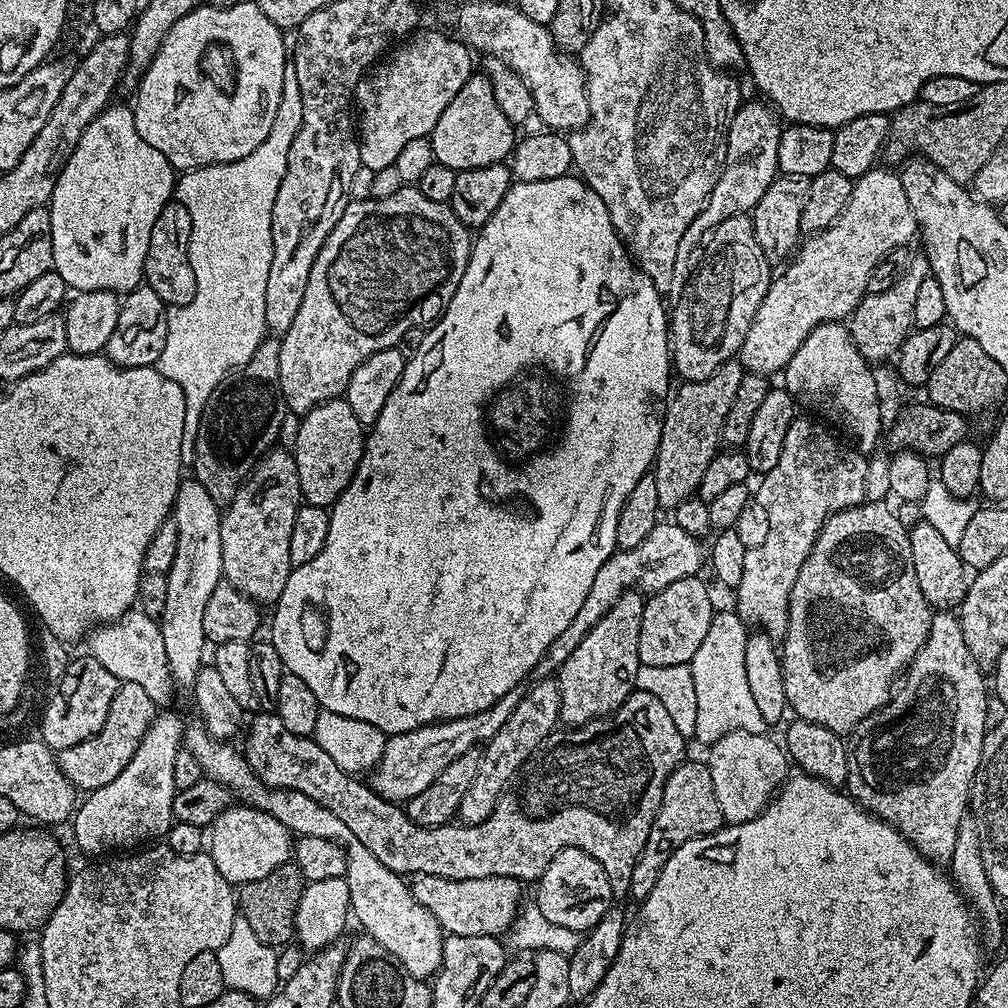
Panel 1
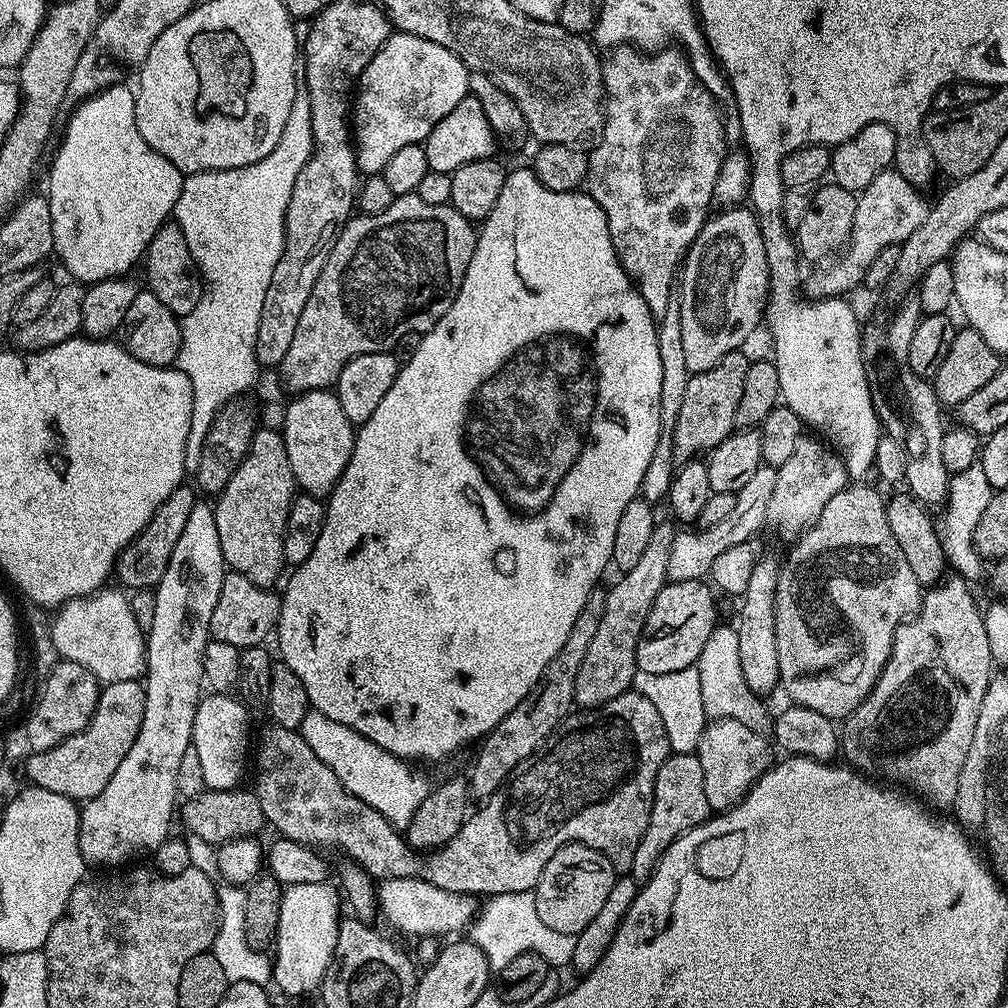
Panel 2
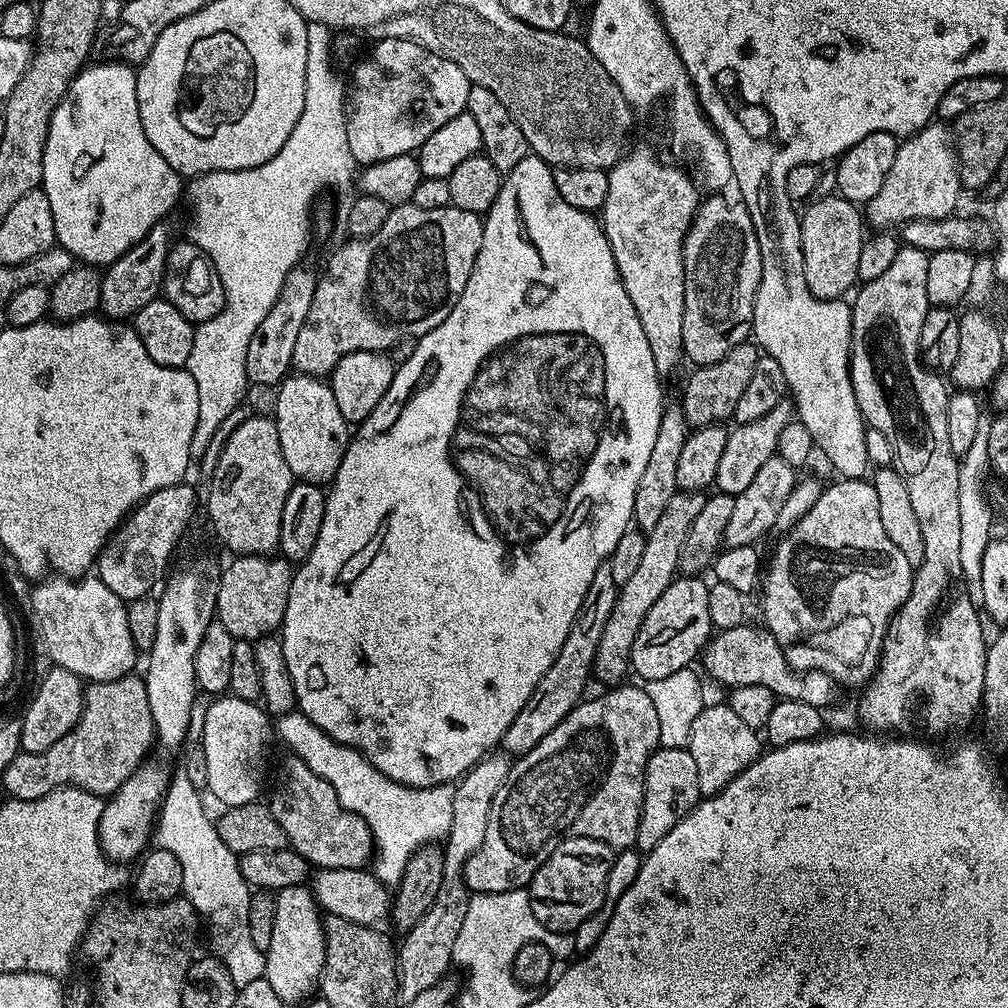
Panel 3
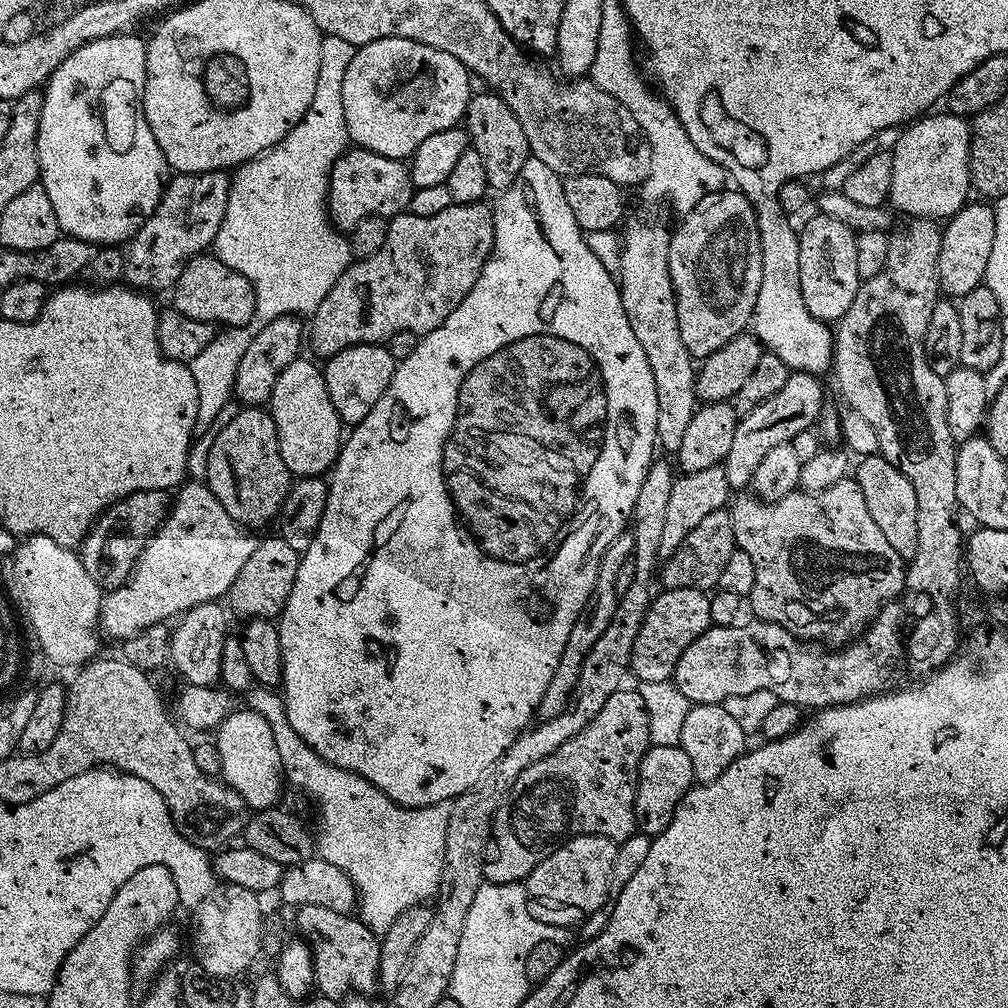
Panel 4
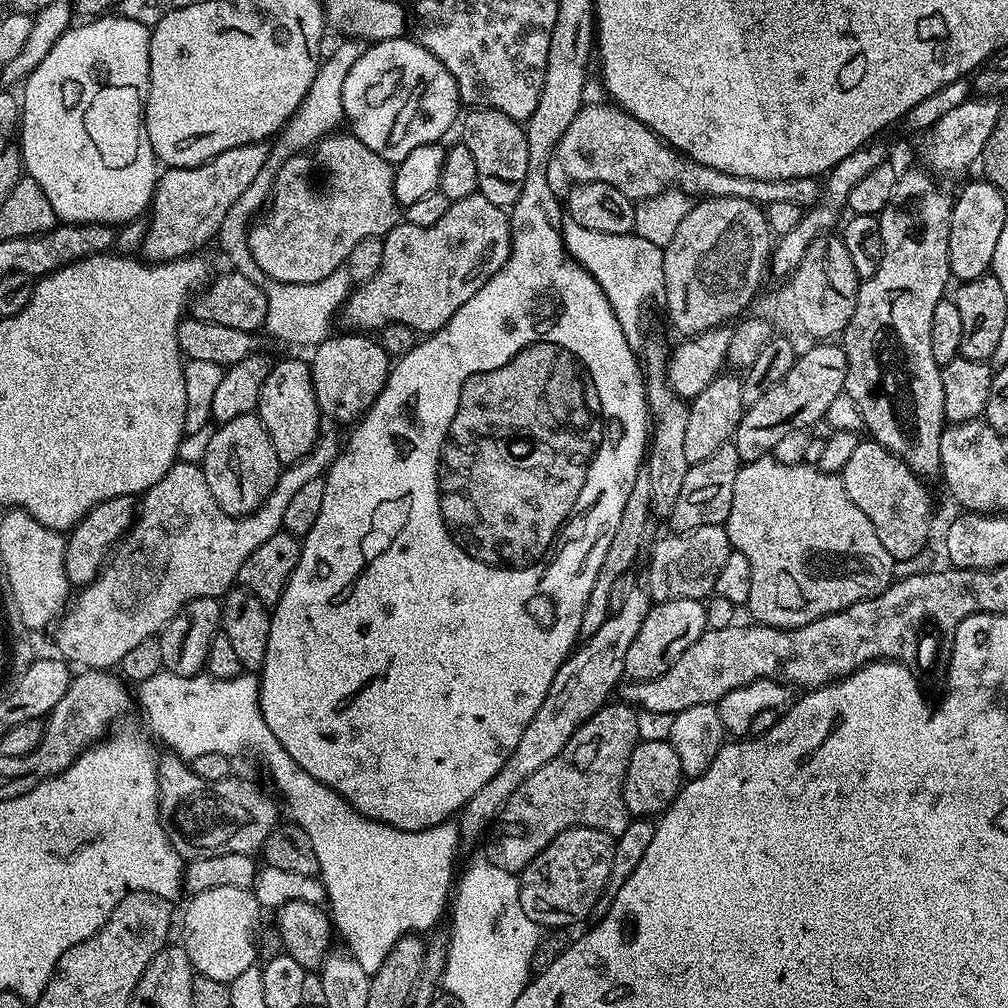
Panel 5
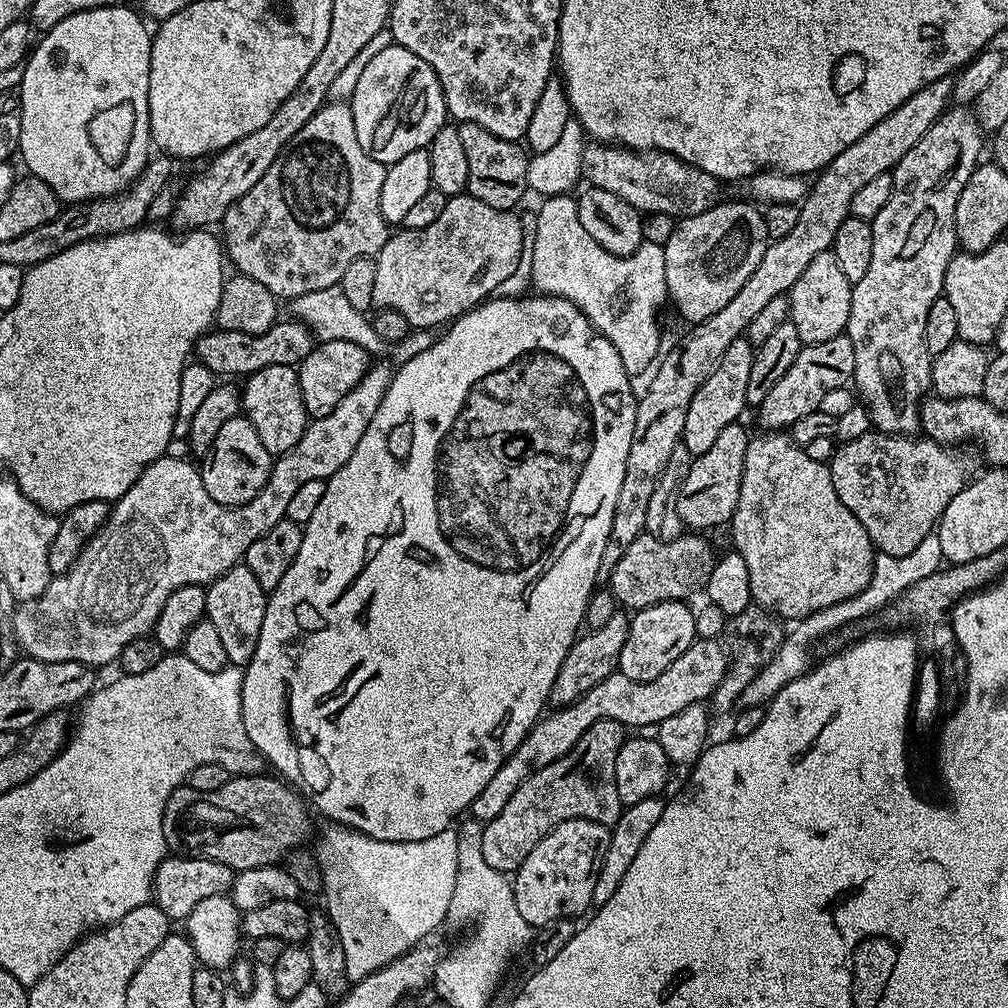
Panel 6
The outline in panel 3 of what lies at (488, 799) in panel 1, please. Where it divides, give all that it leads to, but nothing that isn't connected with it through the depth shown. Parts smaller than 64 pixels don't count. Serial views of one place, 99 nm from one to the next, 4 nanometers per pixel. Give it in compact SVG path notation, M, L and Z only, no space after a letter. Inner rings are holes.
M604 561L602 566L598 566L597 573L590 582L582 606L579 607L570 631L566 634L566 641L558 652L558 658L554 658L554 666L550 666L550 670L542 674L542 682L538 682L534 694L530 694L526 706L518 710L518 718L510 722L510 730L506 730L502 748L509 756L519 758L524 753L534 750L534 746L538 746L538 742L542 742L542 738L546 738L546 734L550 734L554 726L558 726L558 722L562 722L566 714L570 714L570 710L580 703L585 695L584 687L588 684L588 676L590 680L593 675L598 643L602 640L606 622L613 613L618 592L619 585L611 577L608 562Z

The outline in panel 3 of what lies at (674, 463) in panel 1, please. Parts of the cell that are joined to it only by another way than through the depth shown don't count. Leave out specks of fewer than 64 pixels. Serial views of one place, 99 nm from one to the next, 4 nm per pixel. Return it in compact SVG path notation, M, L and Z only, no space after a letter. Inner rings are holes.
M745 342L734 346L734 350L726 354L726 358L713 364L701 364L695 369L696 373L684 384L682 400L685 422L689 429L732 420L734 406L738 406L738 398L742 395L742 390L746 390L746 382L750 382L754 362L758 362L761 354L761 349L755 343Z

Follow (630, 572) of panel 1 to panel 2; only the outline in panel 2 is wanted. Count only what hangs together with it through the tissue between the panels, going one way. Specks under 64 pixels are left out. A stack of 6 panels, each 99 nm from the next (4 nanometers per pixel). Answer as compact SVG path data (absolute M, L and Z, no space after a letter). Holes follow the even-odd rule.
M762 466L754 470L750 482L742 486L742 490L736 493L736 505L722 522L716 522L710 528L699 530L700 532L677 531L672 543L672 557L668 563L668 574L672 580L704 580L711 573L714 566L714 558L730 546L738 546L738 542L746 542L756 538L768 524L768 507L770 498L774 494L777 469Z

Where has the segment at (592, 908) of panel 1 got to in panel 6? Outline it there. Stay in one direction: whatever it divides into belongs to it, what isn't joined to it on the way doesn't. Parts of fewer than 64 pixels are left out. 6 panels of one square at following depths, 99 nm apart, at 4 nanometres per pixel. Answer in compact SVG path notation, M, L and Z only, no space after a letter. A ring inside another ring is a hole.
M567 820L550 830L550 834L546 834L546 838L542 838L542 842L538 842L538 846L530 850L530 854L526 854L526 862L522 862L512 880L514 902L518 902L518 911L522 913L522 918L526 918L530 925L539 926L555 920L571 920L580 918L580 915L583 917L592 908L594 882L598 882L598 870L602 870L606 846L610 846L609 825L593 820Z

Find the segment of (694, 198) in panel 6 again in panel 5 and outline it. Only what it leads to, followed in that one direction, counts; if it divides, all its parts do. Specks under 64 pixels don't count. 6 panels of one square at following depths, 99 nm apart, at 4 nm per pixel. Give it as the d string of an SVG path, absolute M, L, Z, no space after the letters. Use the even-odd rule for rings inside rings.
M588 102L566 126L566 134L556 144L554 160L569 176L569 181L606 182L614 190L622 190L634 202L661 196L672 189L692 198L742 198L751 204L766 206L770 202L794 202L805 210L821 203L822 184L815 176L763 180L735 176L714 170L688 156L677 154L642 122L612 102Z

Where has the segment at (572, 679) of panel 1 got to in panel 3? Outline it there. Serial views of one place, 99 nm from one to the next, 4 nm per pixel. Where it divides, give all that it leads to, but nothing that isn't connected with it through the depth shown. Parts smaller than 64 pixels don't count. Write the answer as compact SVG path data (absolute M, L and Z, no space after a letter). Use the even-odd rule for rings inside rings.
M676 491L667 503L662 518L659 518L653 529L646 532L646 550L642 553L642 559L638 561L638 571L625 584L619 585L613 613L610 614L602 633L602 640L598 643L594 676L595 679L600 679L604 686L619 685L629 675L632 647L638 638L638 630L646 614L650 614L650 606L654 606L654 602L658 602L658 598L666 594L666 586L670 586L673 580L677 579L686 534L690 534L694 518L702 514L705 499L704 492Z

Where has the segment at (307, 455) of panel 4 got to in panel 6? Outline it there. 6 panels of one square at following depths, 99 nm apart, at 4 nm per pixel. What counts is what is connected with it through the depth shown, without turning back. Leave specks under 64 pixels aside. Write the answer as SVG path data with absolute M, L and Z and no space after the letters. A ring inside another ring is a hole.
M266 366L247 377L242 384L242 412L254 430L258 430L262 446L266 446L273 458L289 452L310 423L308 411L302 402L302 390L298 386L297 369L293 366Z

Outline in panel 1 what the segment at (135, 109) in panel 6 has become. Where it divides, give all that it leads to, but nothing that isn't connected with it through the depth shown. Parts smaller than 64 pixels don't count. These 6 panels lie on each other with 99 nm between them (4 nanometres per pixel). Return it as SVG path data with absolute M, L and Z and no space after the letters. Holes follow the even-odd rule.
M116 107L105 108L90 126L86 126L82 142L78 142L74 154L70 154L54 186L48 208L52 227L52 267L69 289L76 292L106 290L127 294L141 287L150 230L158 214L162 214L162 206L169 204L176 191L177 169L138 134L131 107Z

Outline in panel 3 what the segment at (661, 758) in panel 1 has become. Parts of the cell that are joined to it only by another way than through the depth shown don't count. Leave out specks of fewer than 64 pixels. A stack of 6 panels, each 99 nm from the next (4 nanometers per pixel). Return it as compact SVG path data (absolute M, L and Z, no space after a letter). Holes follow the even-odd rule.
M629 682L609 687L605 692L608 692L605 696L596 696L593 700L581 699L570 714L534 746L534 750L524 753L513 763L492 803L486 838L482 838L482 846L470 854L464 867L469 893L527 889L536 871L546 858L550 858L561 840L569 840L572 836L606 842L613 850L628 850L635 845L644 801L646 766L661 747L658 713L644 689ZM294 755L276 772L276 781L271 781L272 800L270 807L278 825L282 826L292 851L307 860L309 865L321 868L345 868L360 870L374 856L372 832L358 814L347 812L334 794L334 786L326 778L318 778L306 762Z

